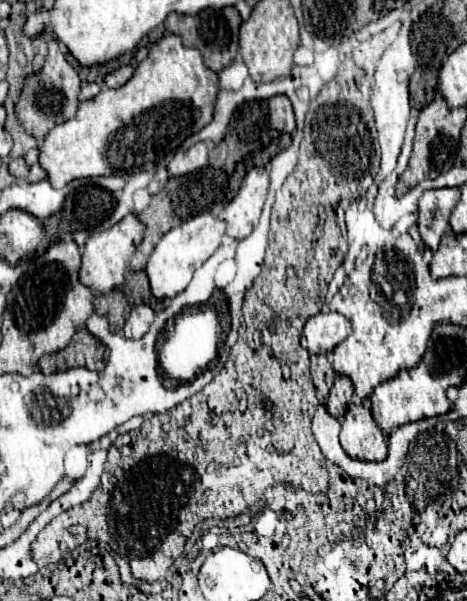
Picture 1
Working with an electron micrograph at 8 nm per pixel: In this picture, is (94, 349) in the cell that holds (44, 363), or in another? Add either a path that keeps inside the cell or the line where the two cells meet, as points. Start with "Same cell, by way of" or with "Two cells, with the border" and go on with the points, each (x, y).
Same cell, by way of (69, 354)

